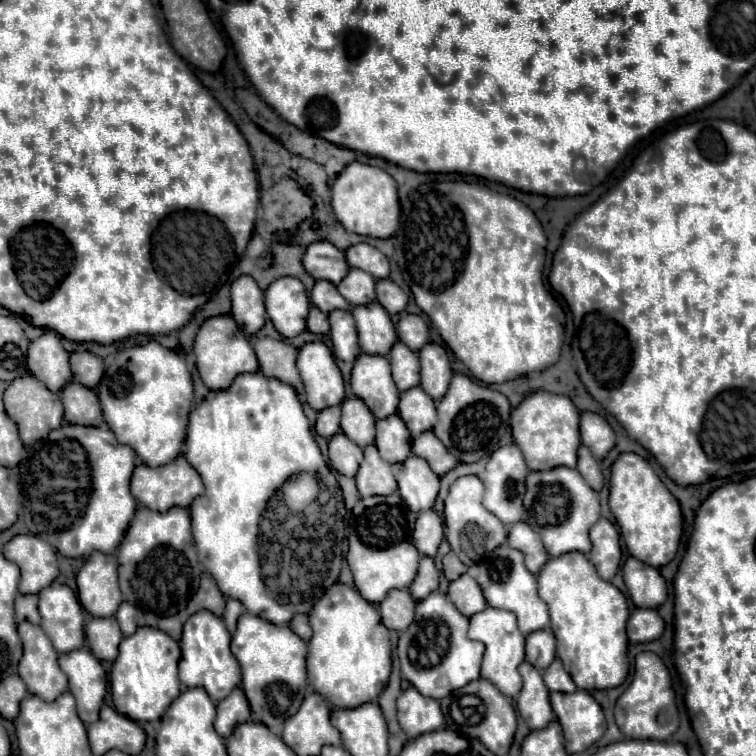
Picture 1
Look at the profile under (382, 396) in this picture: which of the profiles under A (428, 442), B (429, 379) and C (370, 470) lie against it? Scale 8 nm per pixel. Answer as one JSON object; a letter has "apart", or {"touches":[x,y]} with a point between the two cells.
{"A":"apart","B":"apart","C":"apart"}

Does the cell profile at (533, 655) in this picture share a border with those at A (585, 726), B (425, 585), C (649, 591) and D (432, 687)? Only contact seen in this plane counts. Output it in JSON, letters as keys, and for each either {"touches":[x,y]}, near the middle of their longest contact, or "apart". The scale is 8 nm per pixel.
{"A":"apart","B":"apart","C":"apart","D":"apart"}

